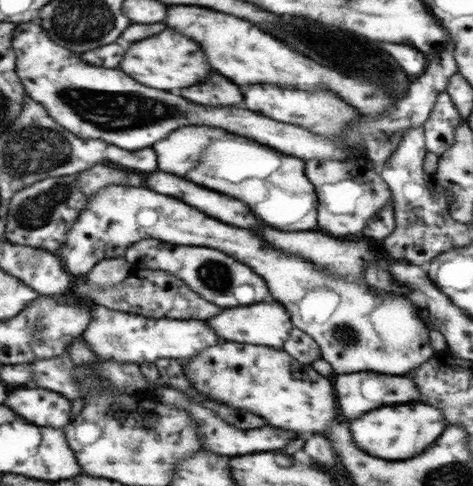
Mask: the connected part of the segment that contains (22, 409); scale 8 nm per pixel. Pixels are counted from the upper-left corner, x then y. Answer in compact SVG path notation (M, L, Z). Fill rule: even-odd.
M20 388L10 392L4 404L38 426L64 429L71 422L71 400L58 391Z

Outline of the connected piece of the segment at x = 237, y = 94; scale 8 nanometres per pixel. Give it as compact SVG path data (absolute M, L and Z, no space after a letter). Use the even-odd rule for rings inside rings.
M218 76L214 82L206 82L206 86L190 86L190 90L180 90L184 98L190 98L194 104L218 108L218 106L240 106L244 102L244 96L240 88L226 78Z

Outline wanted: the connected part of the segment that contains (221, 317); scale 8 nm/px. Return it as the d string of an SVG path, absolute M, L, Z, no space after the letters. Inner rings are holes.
M278 301L257 302L253 305L225 308L206 323L218 333L218 337L224 341L241 342L246 344L272 346L276 350L282 350L282 344L288 340L293 321L286 306Z

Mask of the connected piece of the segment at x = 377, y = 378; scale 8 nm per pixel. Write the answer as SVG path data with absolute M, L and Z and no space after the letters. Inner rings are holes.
M362 371L350 374L335 374L331 377L334 384L334 392L337 394L338 407L342 414L350 414L354 419L360 414L370 410L382 408L382 406L403 405L417 402L420 391L416 383L408 377L398 375L387 375L372 371Z

